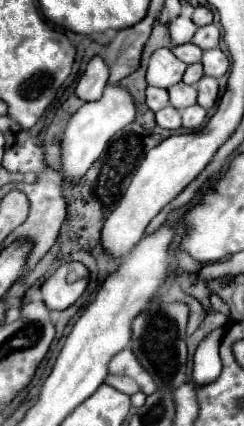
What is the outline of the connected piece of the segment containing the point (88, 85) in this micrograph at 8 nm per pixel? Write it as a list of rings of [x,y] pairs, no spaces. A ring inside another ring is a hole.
[[[96,55],[88,65],[84,75],[80,77],[76,85],[76,97],[82,101],[98,101],[102,97],[102,91],[108,81],[108,67],[104,65],[102,57]]]

